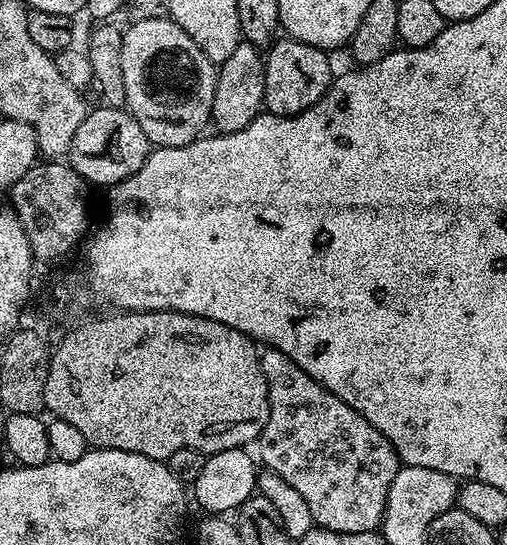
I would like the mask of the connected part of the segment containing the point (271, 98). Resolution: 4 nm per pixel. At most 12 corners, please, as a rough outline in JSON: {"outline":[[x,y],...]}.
{"outline":[[289,36],[264,54],[265,109],[287,118],[332,81],[327,51]]}

